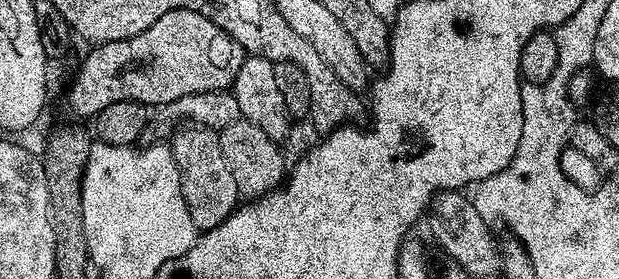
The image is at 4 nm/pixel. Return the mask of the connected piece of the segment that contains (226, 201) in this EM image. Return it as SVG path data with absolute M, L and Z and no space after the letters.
M197 125L179 127L182 128L175 133L174 140L169 140L168 146L176 161L176 169L180 173L184 205L199 232L211 231L238 210L238 186L232 177L232 169L228 169L228 161L224 161L224 153L218 140L219 132Z

